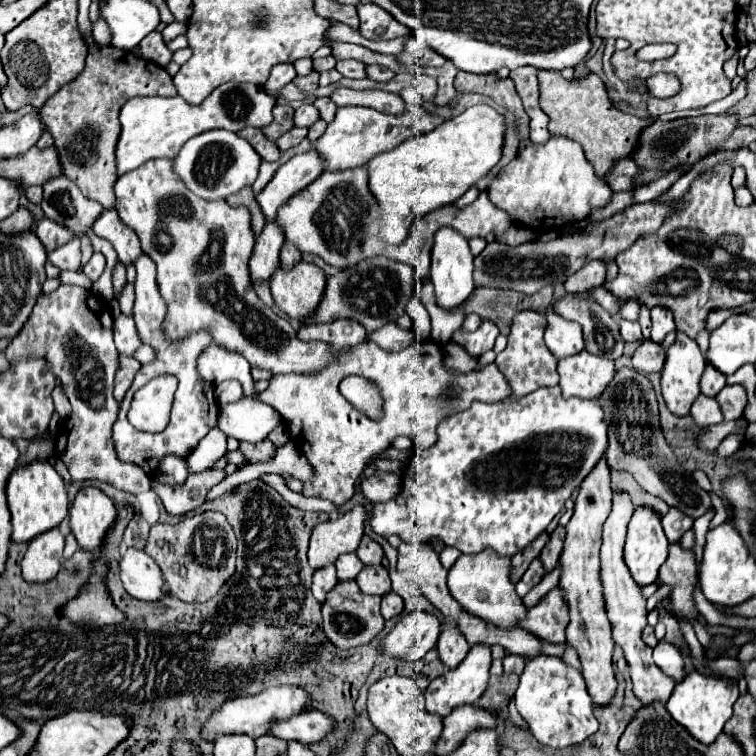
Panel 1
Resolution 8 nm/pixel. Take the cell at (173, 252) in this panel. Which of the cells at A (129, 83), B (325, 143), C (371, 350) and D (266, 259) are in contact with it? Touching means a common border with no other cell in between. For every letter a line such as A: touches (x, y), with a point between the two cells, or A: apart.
A: touches (114, 192)
B: apart
C: touches (309, 373)
D: touches (249, 259)

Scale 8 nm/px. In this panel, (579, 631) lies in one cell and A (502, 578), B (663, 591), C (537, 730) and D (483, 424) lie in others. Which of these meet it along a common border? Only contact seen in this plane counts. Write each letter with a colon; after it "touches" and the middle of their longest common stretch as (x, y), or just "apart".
A: apart
B: apart
C: touches (586, 686)
D: touches (590, 472)

